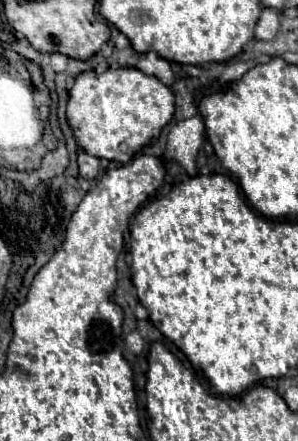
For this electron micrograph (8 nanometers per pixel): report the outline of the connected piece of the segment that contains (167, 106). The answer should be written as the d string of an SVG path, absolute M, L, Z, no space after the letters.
M109 68L99 76L89 70L75 78L65 114L77 144L87 154L115 162L129 162L161 134L161 128L171 120L173 110L173 92L155 76L143 74L137 68Z

